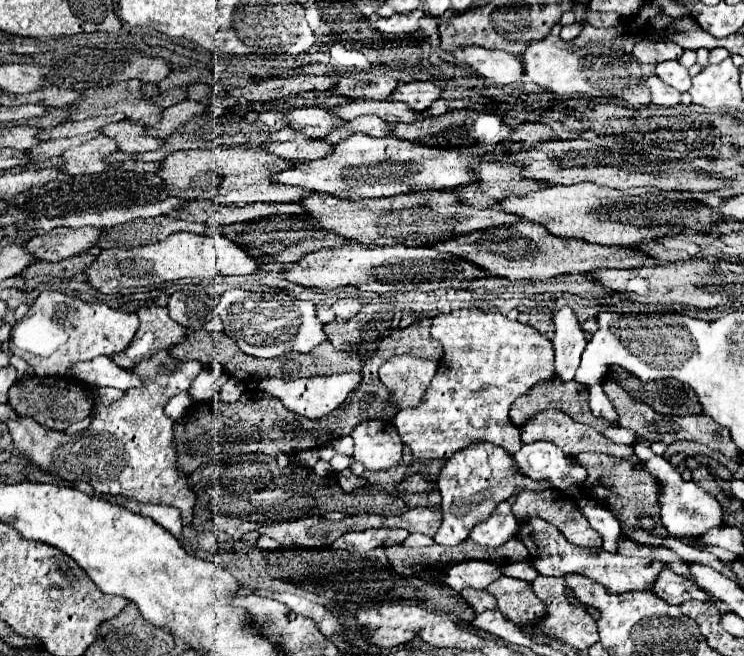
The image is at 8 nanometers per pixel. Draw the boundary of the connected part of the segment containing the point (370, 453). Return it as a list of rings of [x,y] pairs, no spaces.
[[[372,419],[354,427],[354,459],[368,471],[390,469],[402,461],[402,439],[388,421]]]

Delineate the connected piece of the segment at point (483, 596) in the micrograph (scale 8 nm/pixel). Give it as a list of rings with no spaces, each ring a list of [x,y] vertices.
[[[464,589],[464,593],[460,593],[468,605],[474,609],[474,613],[482,613],[484,609],[496,609],[496,599],[488,593],[488,591],[478,591],[478,589]]]

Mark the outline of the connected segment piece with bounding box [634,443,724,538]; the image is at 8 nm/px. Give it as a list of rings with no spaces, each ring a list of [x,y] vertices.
[[[634,443],[634,453],[638,455],[638,459],[644,463],[644,467],[660,481],[662,485],[662,493],[660,493],[660,517],[663,526],[668,534],[673,538],[681,538],[684,535],[692,535],[692,537],[700,537],[704,535],[708,529],[722,525],[722,517],[724,517],[724,509],[722,505],[708,495],[704,489],[700,489],[694,481],[684,481],[676,469],[664,459],[652,453],[650,447],[642,445],[642,443]]]

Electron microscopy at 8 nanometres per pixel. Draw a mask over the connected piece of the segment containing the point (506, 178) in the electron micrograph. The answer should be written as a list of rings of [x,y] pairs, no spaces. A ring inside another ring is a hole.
[[[482,163],[478,165],[478,181],[472,185],[456,187],[462,203],[496,209],[496,201],[500,197],[524,197],[524,193],[532,193],[536,189],[544,189],[544,181],[528,181],[516,165],[508,163]]]

